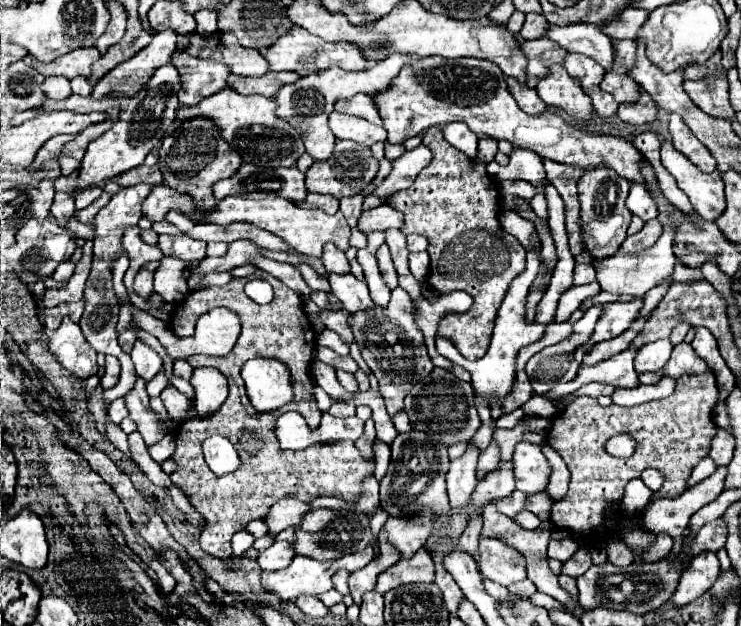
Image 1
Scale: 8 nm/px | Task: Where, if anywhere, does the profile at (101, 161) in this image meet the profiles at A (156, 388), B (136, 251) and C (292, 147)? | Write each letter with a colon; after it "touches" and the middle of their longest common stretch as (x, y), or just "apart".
A: apart
B: apart
C: touches (174, 120)

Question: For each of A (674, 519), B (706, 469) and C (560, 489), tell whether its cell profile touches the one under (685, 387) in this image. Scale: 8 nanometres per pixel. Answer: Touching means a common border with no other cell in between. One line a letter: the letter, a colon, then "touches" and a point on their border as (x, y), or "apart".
A: touches (671, 497)
B: touches (693, 469)
C: touches (565, 464)

